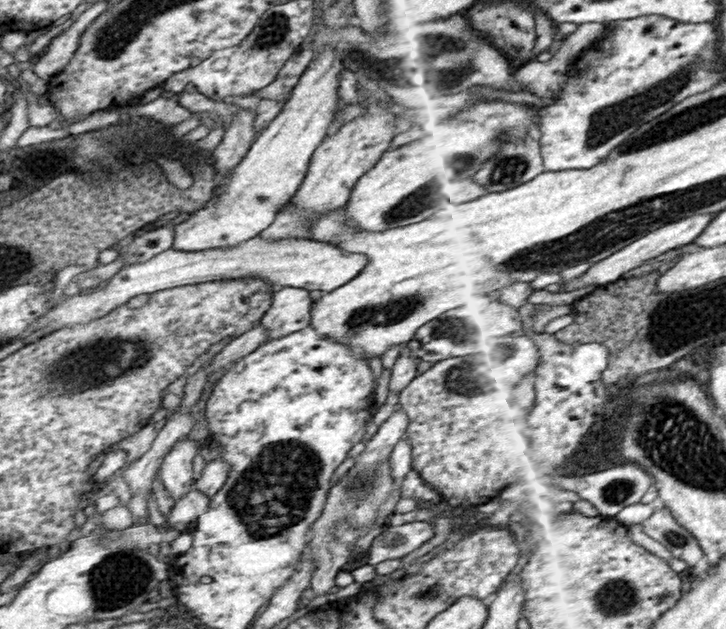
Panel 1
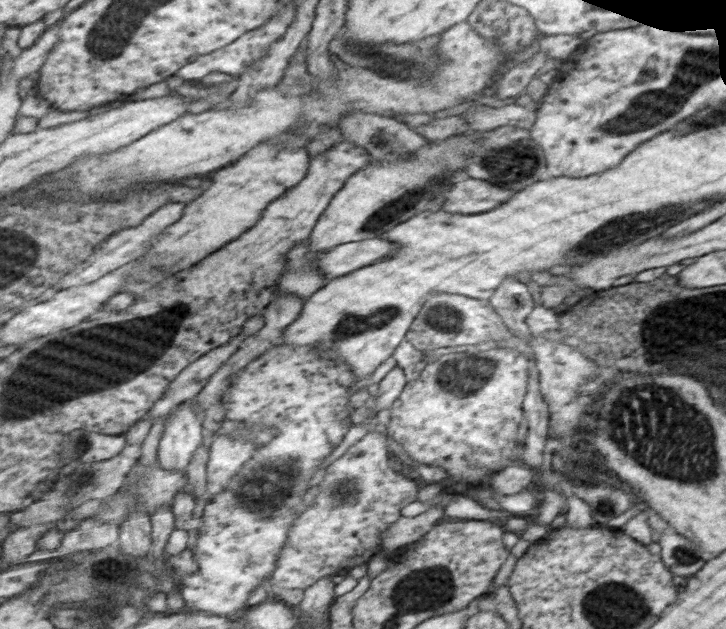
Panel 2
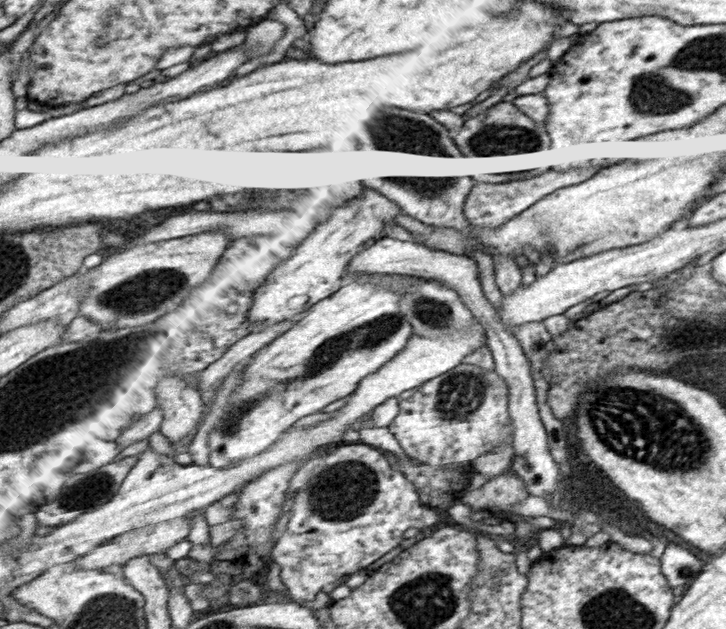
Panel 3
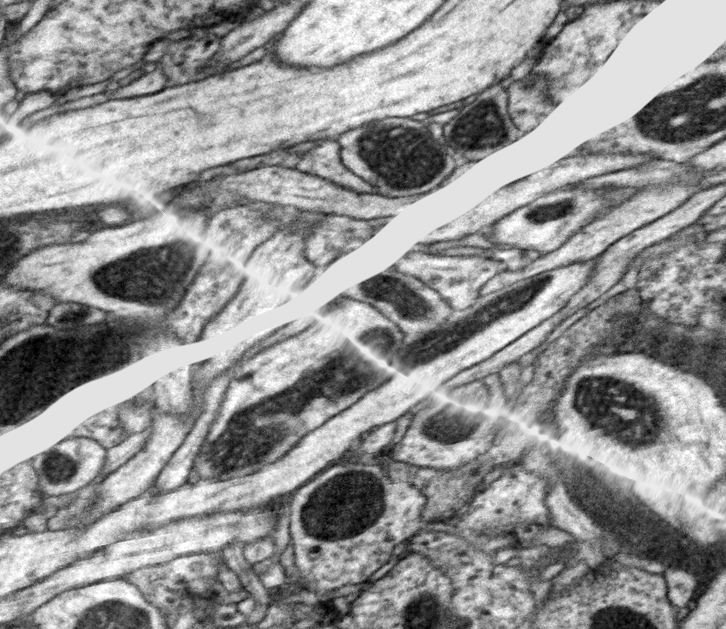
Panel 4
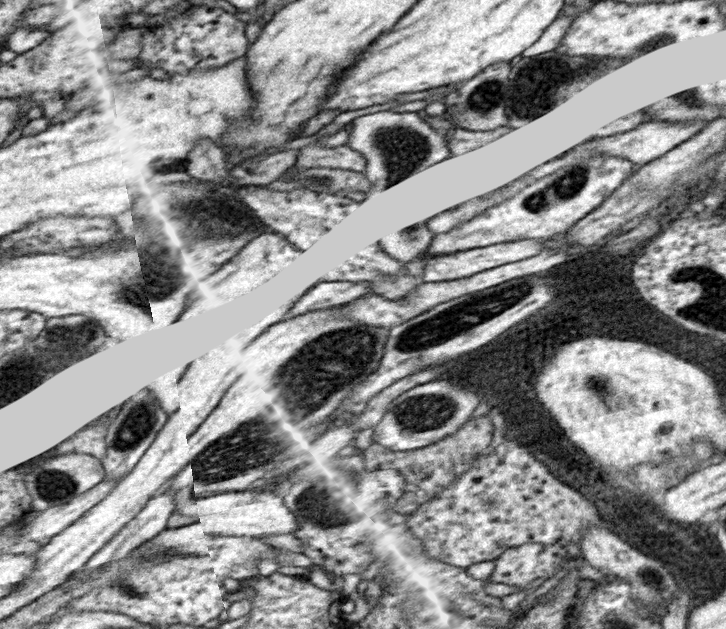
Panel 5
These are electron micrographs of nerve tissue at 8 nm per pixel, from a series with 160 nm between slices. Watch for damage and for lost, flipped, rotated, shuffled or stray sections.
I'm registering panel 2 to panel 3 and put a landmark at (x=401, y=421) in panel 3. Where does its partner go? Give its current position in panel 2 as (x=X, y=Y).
(x=396, y=418)

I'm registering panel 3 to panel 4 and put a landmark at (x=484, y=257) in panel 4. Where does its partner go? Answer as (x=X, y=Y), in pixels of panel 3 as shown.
(x=484, y=249)

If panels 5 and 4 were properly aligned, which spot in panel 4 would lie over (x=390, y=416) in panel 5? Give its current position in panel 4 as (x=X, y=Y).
(x=401, y=433)

